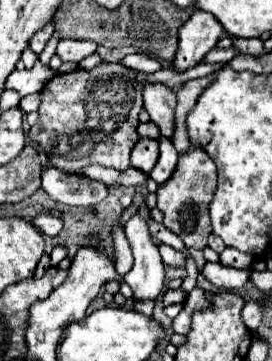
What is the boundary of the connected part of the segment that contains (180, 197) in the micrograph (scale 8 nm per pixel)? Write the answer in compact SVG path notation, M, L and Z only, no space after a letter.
M191 147L185 155L179 155L179 165L173 177L159 185L157 191L157 207L163 213L163 225L171 229L177 237L183 239L189 249L205 249L207 237L211 235L209 221L209 203L217 185L217 167L211 157L203 149Z

